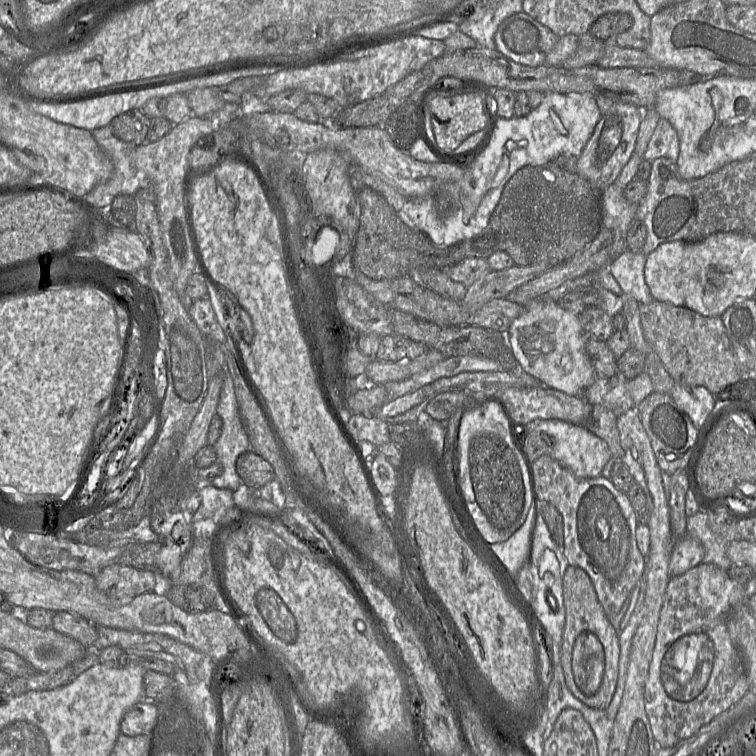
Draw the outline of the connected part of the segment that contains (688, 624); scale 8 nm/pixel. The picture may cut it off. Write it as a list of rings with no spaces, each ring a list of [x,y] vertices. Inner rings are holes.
[[[700,563],[689,569],[682,575],[671,577],[663,599],[660,610],[659,622],[655,646],[652,659],[649,666],[648,677],[645,684],[644,707],[649,720],[652,734],[658,748],[670,748],[675,746],[681,740],[684,740],[696,733],[703,725],[709,723],[713,718],[728,710],[736,704],[750,689],[750,681],[745,669],[743,657],[734,645],[727,627],[727,616],[737,603],[746,603],[745,585],[741,585],[729,577],[725,570],[712,563]]]

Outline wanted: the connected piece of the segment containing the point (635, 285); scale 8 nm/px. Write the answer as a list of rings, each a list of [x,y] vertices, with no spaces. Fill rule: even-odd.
[[[625,249],[613,261],[607,264],[609,273],[617,281],[623,293],[631,295],[639,304],[654,301],[645,282],[644,267],[647,255]]]

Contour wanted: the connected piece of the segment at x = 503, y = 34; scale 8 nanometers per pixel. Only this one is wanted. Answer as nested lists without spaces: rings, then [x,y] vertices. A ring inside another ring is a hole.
[[[524,11],[505,18],[495,35],[495,48],[512,61],[538,67],[545,64],[547,53],[559,36]]]

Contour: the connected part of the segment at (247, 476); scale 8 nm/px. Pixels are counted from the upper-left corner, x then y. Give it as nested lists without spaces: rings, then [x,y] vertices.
[[[254,451],[242,453],[236,461],[236,470],[243,484],[260,488],[276,479],[272,465]]]

